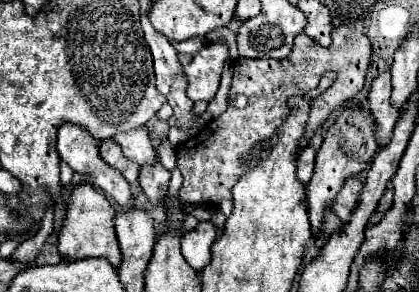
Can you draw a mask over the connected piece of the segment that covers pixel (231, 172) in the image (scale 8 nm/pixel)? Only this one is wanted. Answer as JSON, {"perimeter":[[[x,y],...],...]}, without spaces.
{"perimeter":[[[338,27],[332,29],[332,45],[322,47],[316,41],[312,41],[304,31],[296,35],[294,47],[290,55],[282,61],[260,57],[260,59],[236,59],[234,61],[234,77],[230,85],[230,95],[246,95],[248,105],[244,109],[236,109],[232,103],[228,109],[206,123],[198,135],[188,139],[176,149],[178,155],[178,169],[184,175],[184,183],[180,189],[180,199],[184,203],[210,203],[216,207],[222,199],[232,197],[234,183],[242,177],[246,167],[238,161],[240,155],[254,157],[260,149],[260,143],[268,139],[276,127],[286,119],[288,115],[288,97],[292,95],[304,95],[306,91],[314,89],[318,85],[318,79],[326,71],[336,71],[338,77],[332,83],[328,91],[324,91],[318,99],[312,103],[308,131],[302,139],[302,143],[308,143],[314,135],[314,131],[328,119],[328,115],[346,105],[356,93],[364,87],[364,77],[370,65],[370,39],[356,29],[350,27]]]}

